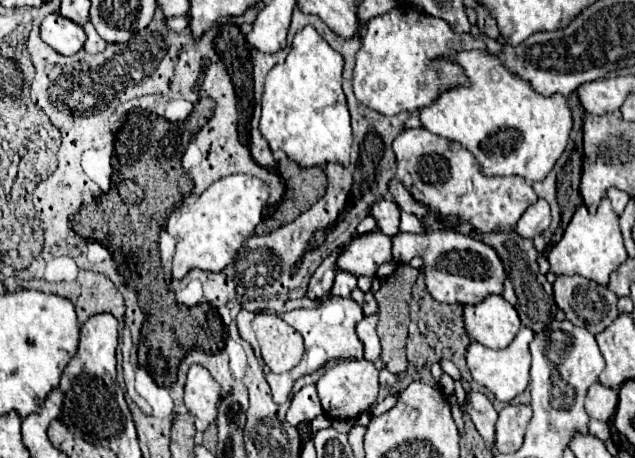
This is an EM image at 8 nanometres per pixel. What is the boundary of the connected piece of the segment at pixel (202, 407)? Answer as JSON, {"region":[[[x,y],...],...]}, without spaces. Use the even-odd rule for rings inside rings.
{"region":[[[194,364],[188,370],[188,380],[184,386],[184,404],[194,418],[196,430],[206,430],[210,422],[216,418],[216,406],[220,402],[220,386],[210,376],[210,372]]]}

